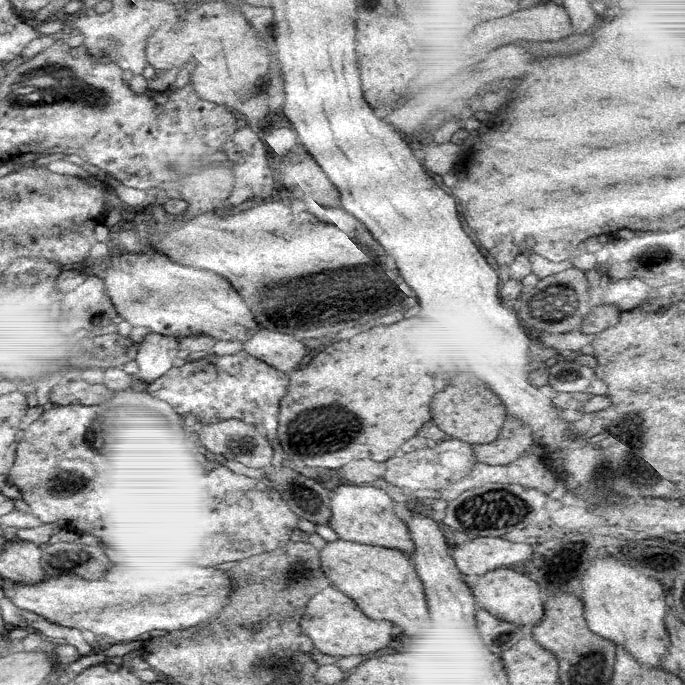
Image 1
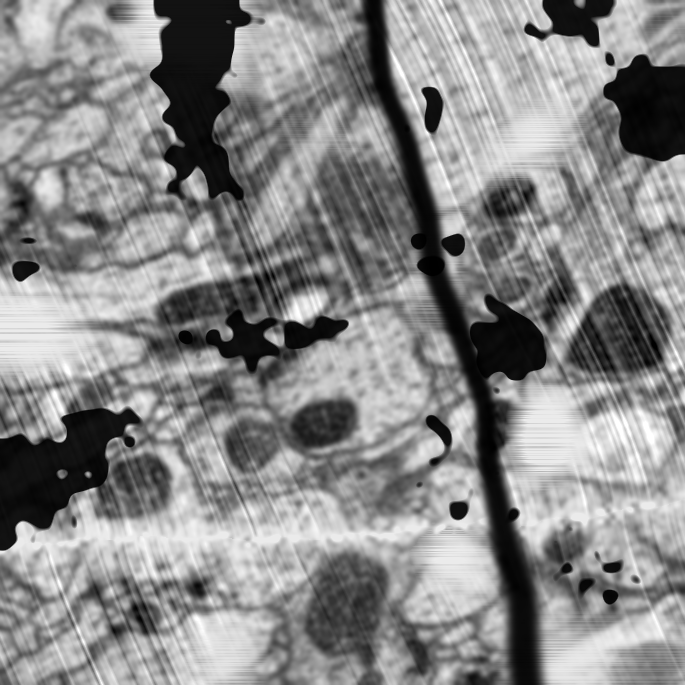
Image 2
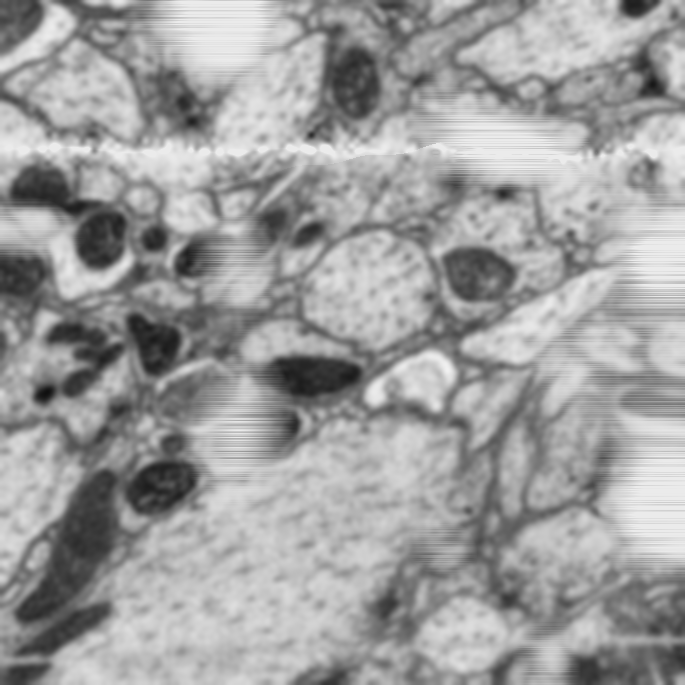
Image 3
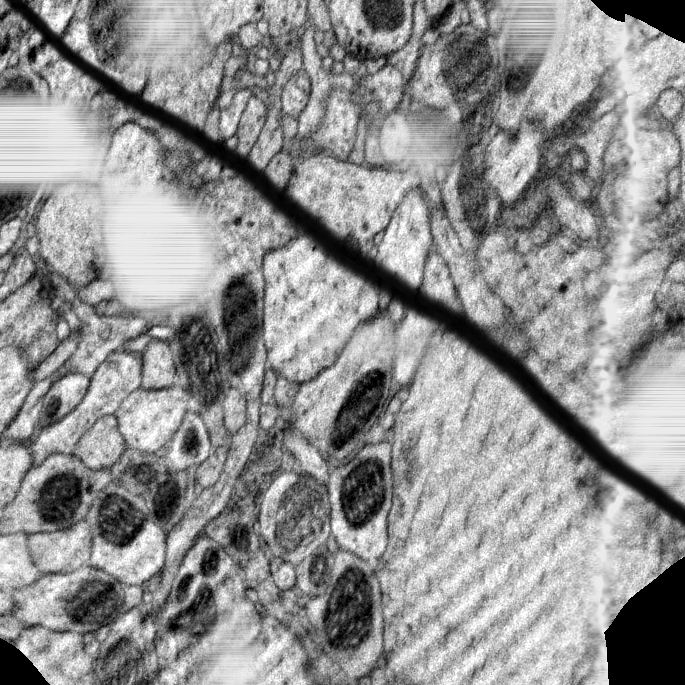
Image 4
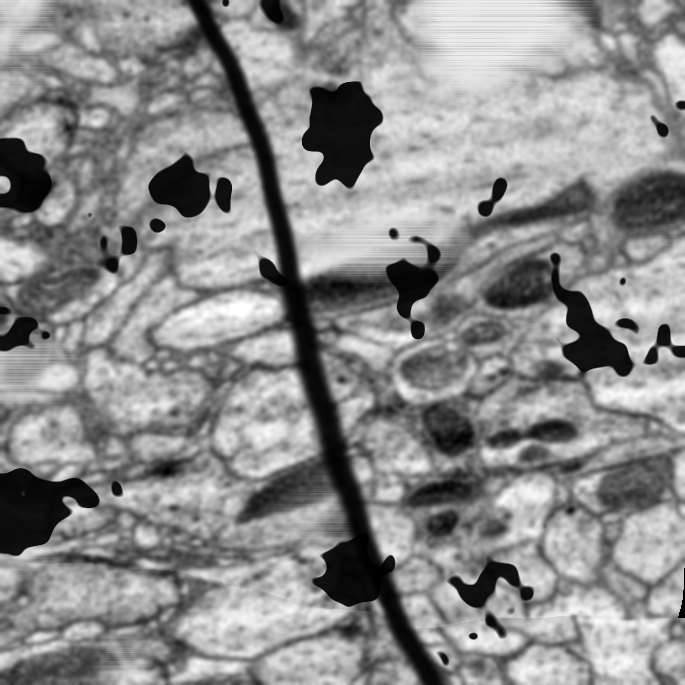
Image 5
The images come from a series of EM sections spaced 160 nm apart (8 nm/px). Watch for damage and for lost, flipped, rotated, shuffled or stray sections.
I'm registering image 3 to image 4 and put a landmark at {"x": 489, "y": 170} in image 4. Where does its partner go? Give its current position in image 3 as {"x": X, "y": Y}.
{"x": 629, "y": 350}

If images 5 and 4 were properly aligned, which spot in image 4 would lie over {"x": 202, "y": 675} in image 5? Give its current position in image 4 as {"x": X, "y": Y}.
{"x": 107, "y": 121}

